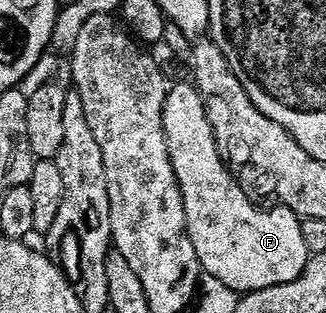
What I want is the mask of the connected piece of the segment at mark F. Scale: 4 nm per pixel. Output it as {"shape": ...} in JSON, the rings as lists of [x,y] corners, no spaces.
{"shape":[[[190,82],[179,83],[176,87],[174,84],[168,90],[163,110],[163,128],[169,157],[183,198],[187,232],[193,241],[193,249],[197,249],[200,268],[217,281],[221,281],[221,285],[236,293],[260,291],[269,289],[273,285],[285,285],[289,281],[297,281],[309,258],[299,216],[294,215],[288,207],[275,205],[270,209],[264,209],[247,198],[235,182],[234,175],[227,170],[223,158],[219,156],[213,129],[205,113],[205,105],[201,101],[199,90]]]}

